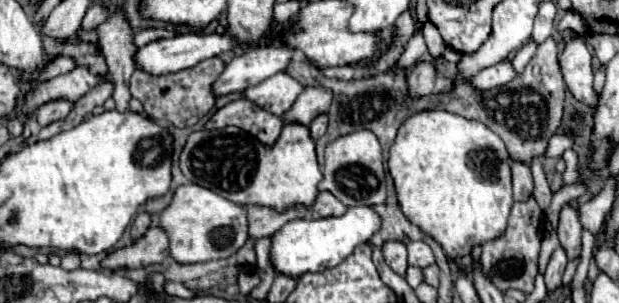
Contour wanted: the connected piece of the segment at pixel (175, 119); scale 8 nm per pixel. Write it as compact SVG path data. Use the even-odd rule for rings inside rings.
M219 56L203 60L193 68L175 74L165 74L165 76L153 76L145 70L135 70L131 76L131 96L137 98L143 104L145 114L157 122L167 120L167 124L179 128L195 126L199 118L203 118L215 108L217 96L213 94L213 82L221 76L223 70L225 70L225 62Z

